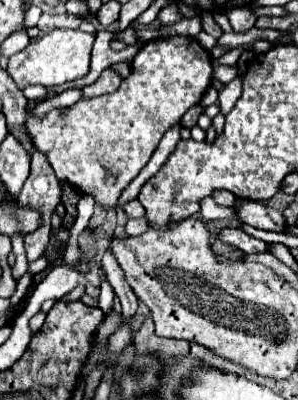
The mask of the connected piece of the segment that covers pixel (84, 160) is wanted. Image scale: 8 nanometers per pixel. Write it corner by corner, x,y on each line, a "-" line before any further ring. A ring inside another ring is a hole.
169,37
165,41
147,43
135,55
131,67
131,75
123,79
121,87
115,93
99,95
93,99
79,99
71,107
51,109
45,117
29,115
25,121
25,131
31,137
33,147
43,153
53,167
59,183
69,183
83,195
93,195
95,203
103,209
115,209
115,203
121,191
139,175
139,171
147,165
153,151
157,149
163,133
173,127
189,107
201,101
203,93
211,85
213,65
207,51
199,45
195,37
-
119,165
119,177
107,171
107,167
115,169

